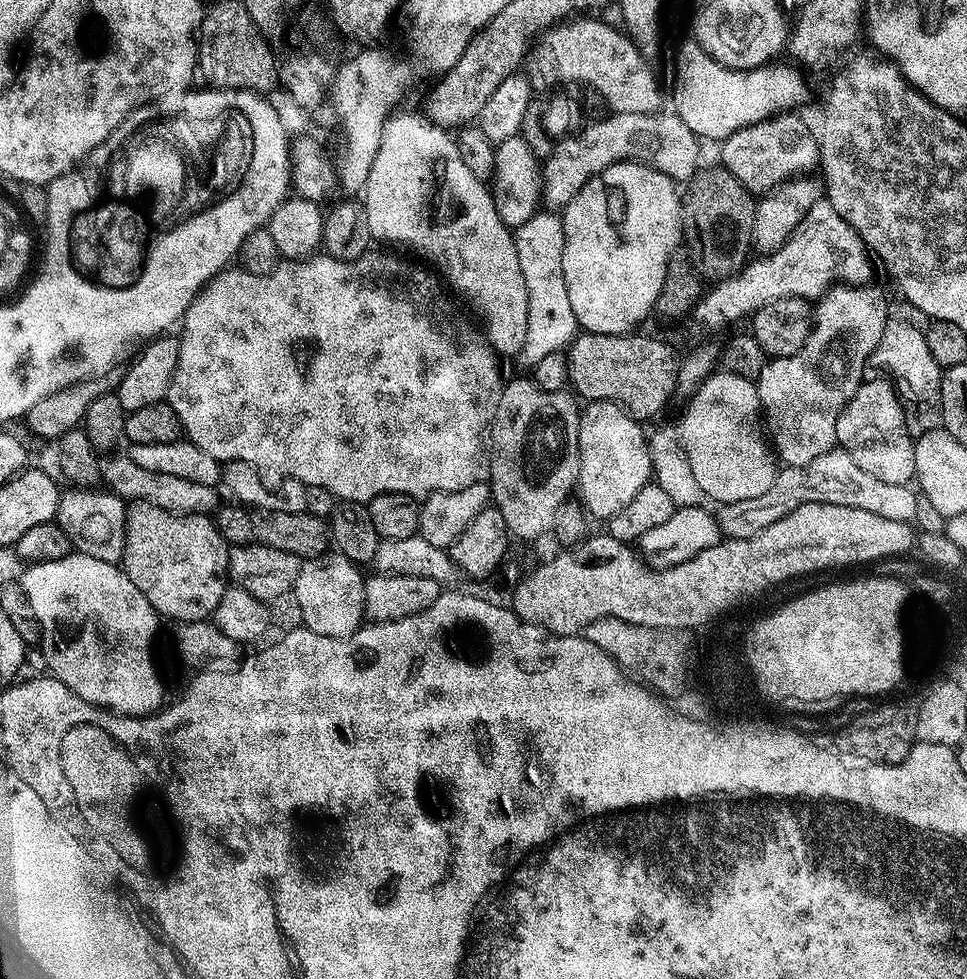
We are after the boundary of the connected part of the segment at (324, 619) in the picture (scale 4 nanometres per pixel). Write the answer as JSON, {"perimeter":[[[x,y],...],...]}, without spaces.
{"perimeter":[[[329,550],[324,555],[316,556],[312,560],[303,561],[294,589],[296,604],[300,607],[300,616],[304,619],[301,620],[303,627],[309,628],[314,634],[322,634],[326,638],[335,640],[345,640],[353,636],[366,620],[364,614],[365,577],[360,576],[360,572],[361,569],[357,565],[335,550]]]}

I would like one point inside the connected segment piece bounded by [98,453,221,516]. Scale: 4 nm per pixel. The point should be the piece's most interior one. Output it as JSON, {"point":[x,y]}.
{"point":[121,475]}

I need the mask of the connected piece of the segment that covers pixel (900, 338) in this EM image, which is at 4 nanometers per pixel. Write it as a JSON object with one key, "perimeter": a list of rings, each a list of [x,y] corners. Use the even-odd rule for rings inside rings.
{"perimeter":[[[889,319],[881,341],[871,356],[871,363],[877,364],[884,371],[881,373],[890,377],[900,402],[906,402],[906,406],[920,406],[920,404],[928,406],[928,402],[936,402],[938,406],[942,406],[940,389],[942,369],[938,366],[938,362],[934,362],[930,346],[926,346],[923,327],[915,328],[908,320]]]}

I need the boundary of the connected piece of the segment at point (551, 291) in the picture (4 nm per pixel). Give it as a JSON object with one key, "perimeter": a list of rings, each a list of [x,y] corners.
{"perimeter":[[[540,210],[528,222],[515,229],[518,266],[526,278],[528,295],[528,329],[522,359],[528,366],[542,362],[546,354],[564,352],[578,332],[570,294],[566,294],[566,278],[562,274],[564,222],[555,211]]]}

